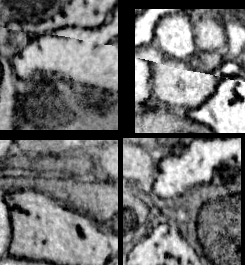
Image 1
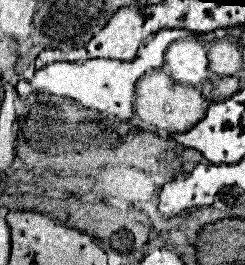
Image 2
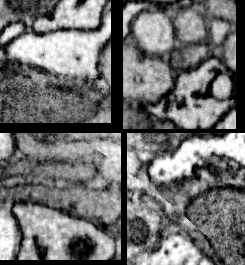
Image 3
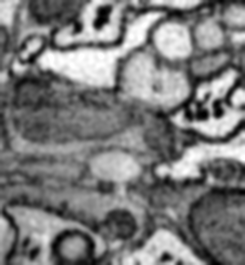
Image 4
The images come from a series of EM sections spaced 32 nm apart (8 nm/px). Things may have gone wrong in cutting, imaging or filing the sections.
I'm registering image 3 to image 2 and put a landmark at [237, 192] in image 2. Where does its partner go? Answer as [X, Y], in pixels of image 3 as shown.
[226, 164]

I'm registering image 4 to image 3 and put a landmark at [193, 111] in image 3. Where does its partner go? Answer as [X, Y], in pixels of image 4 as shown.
[213, 120]

